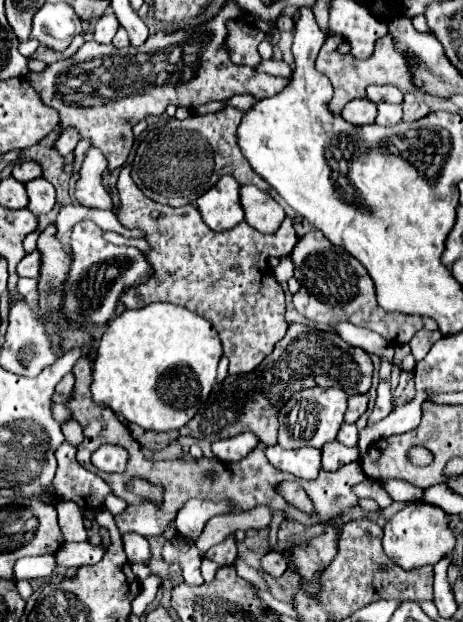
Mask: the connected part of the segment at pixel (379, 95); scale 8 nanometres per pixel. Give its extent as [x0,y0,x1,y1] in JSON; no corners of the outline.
[366,86,402,104]

